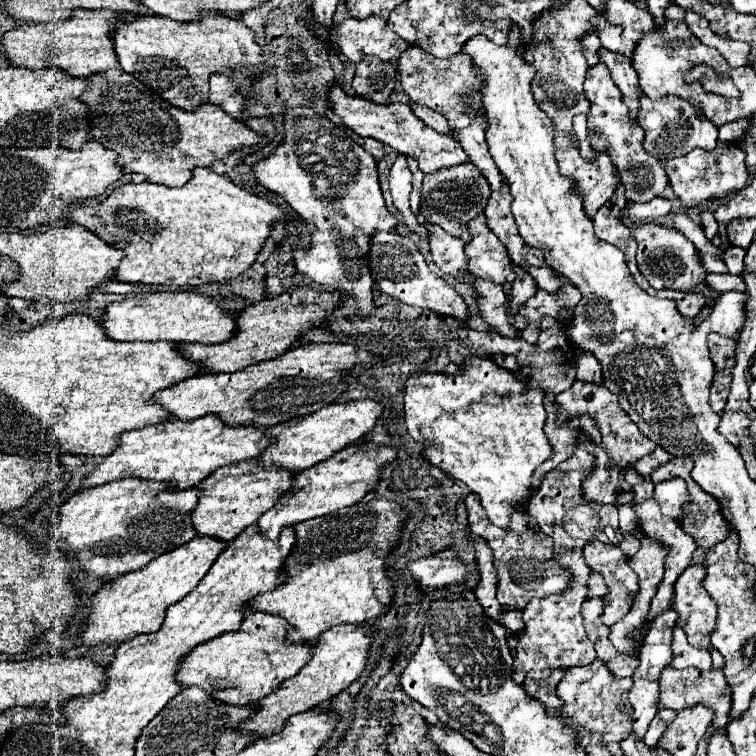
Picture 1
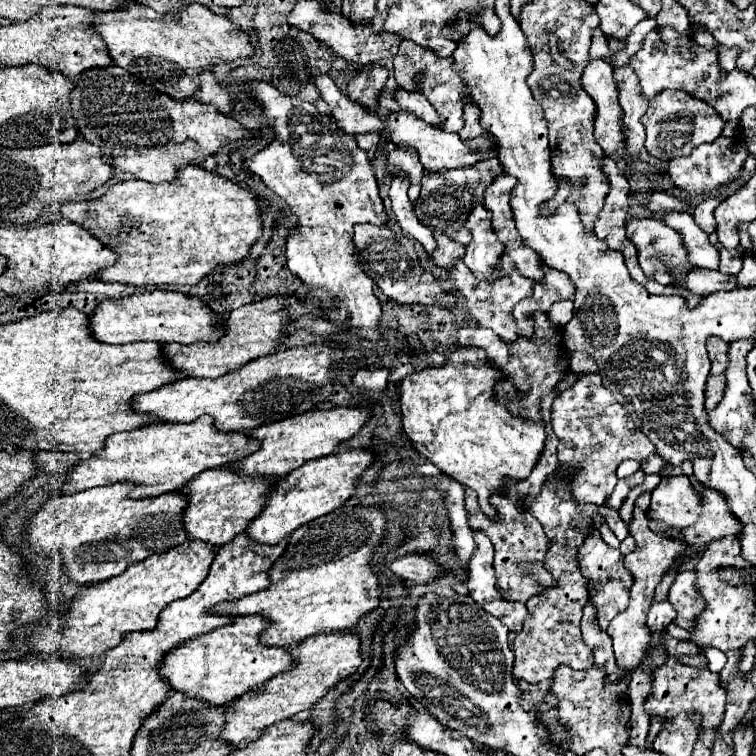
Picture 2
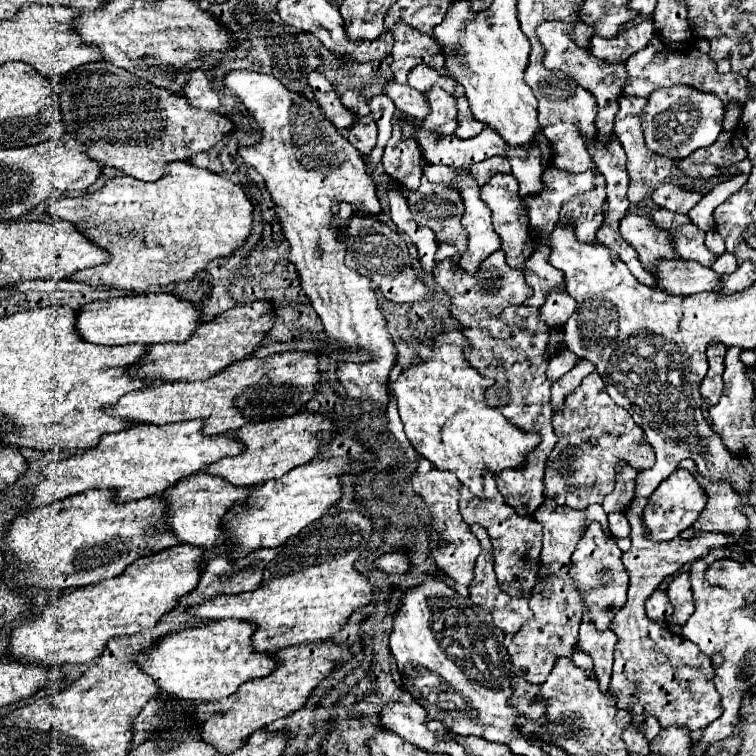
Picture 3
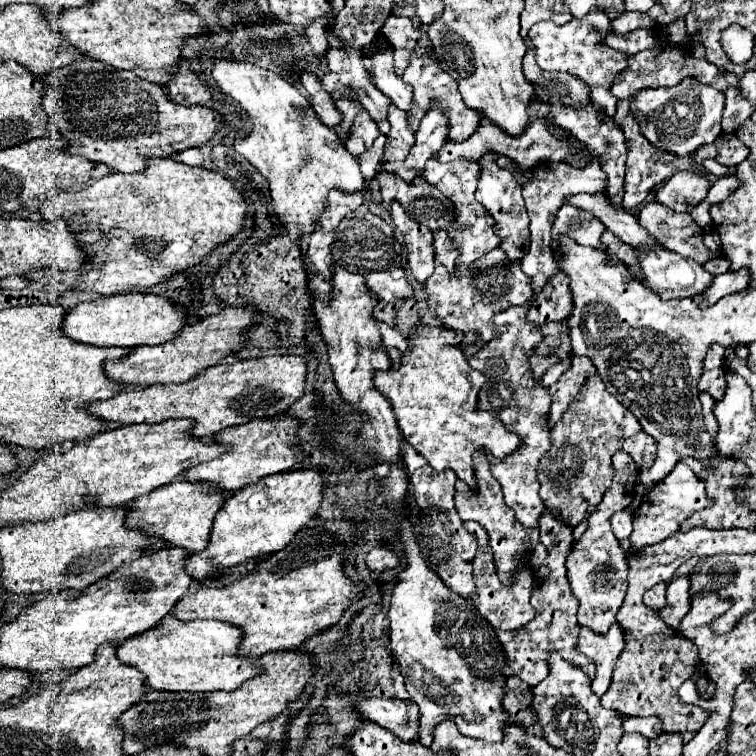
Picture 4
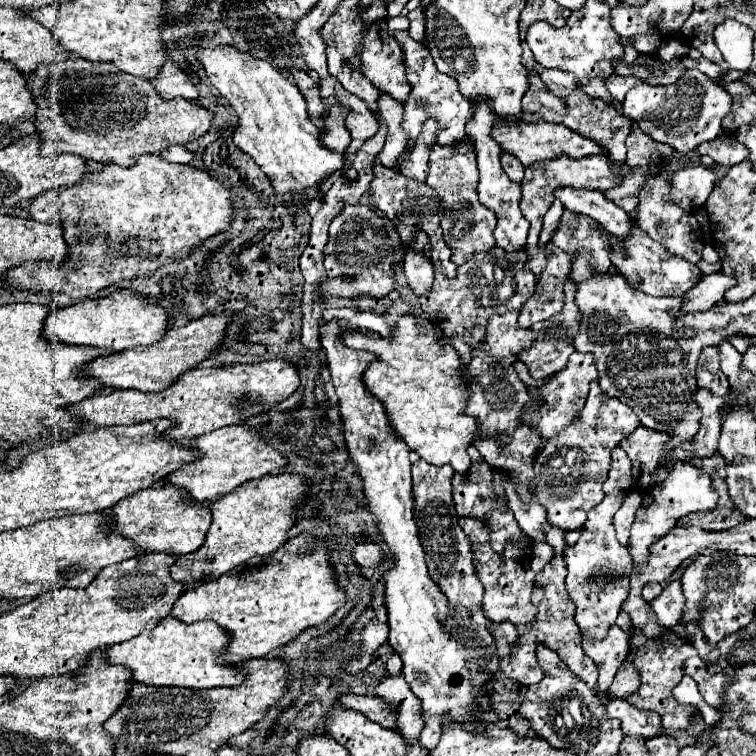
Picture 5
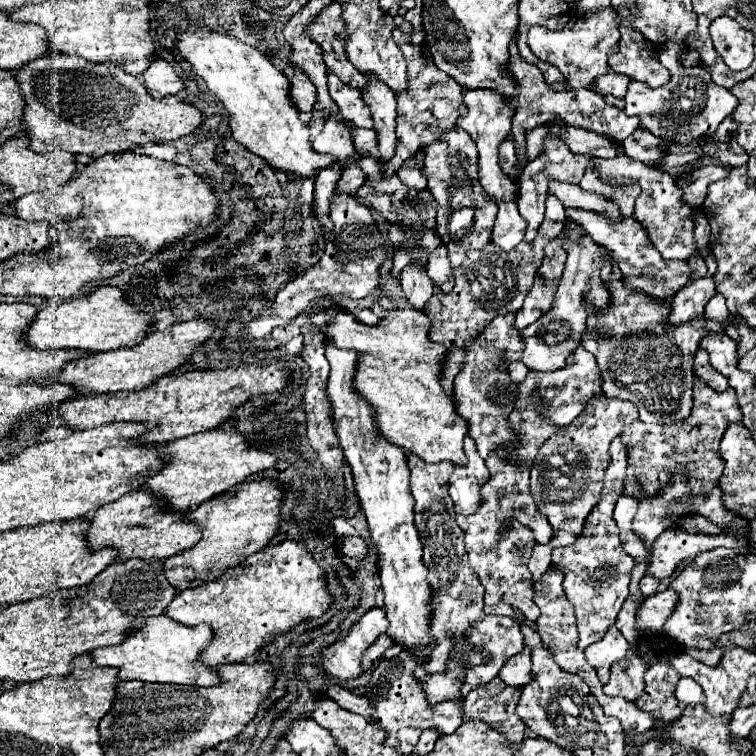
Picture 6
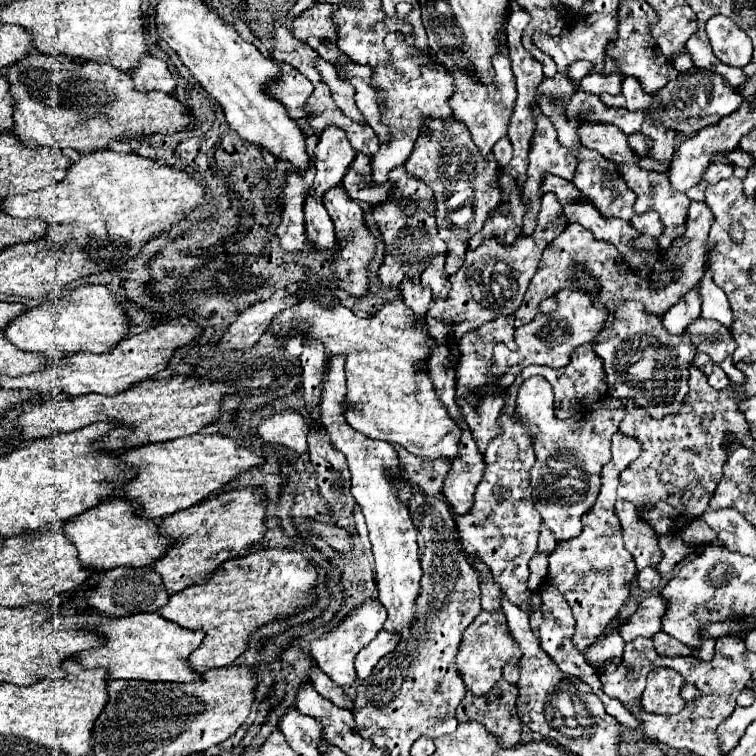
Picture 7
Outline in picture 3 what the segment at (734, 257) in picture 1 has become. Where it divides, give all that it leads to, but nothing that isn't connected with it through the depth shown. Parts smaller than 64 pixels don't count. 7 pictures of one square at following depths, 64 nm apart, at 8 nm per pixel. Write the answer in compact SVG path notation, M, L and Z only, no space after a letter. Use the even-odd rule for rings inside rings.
M722 254L722 256L718 256L716 258L716 264L712 264L712 270L714 272L718 272L718 274L730 274L730 272L734 272L738 268L738 262L736 262L736 258L732 256L732 254Z

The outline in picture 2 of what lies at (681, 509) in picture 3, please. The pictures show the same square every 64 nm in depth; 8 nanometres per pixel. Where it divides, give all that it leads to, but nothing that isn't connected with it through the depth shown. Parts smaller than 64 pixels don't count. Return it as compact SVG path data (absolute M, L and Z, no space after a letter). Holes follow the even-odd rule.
M666 476L652 490L652 502L648 516L652 522L660 520L669 530L670 536L677 536L688 524L694 524L700 516L704 500L700 492L692 488L688 476Z

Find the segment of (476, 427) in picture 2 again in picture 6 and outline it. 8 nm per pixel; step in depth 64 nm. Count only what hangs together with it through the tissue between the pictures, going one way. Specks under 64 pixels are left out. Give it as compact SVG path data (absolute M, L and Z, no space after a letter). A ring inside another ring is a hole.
M330 296L316 298L314 304L322 310L336 310L336 316L330 318L324 332L326 340L336 348L358 352L352 386L354 392L372 406L378 434L420 456L424 462L436 464L450 460L454 464L464 464L462 440L468 432L468 424L456 414L454 398L446 396L438 382L446 346L428 338L428 316L412 308L394 308L378 324L368 326L358 322L350 312L344 312Z

